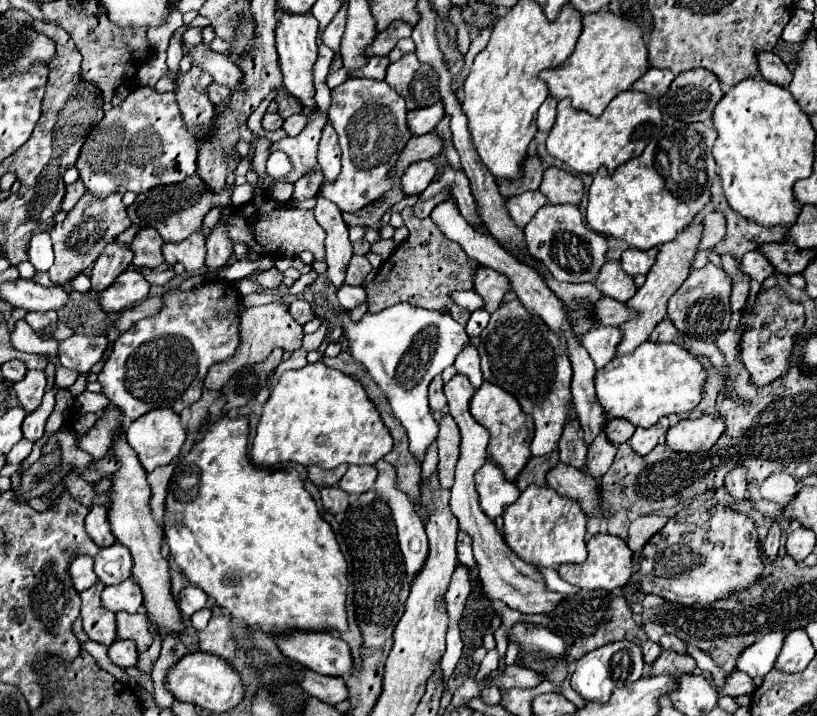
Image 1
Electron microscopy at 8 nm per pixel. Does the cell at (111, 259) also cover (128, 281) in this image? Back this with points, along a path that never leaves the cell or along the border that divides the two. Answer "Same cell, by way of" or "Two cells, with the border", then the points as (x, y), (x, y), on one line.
Two cells, with the border (96, 296), (101, 295), (113, 284), (119, 274), (122, 274), (129, 268)

